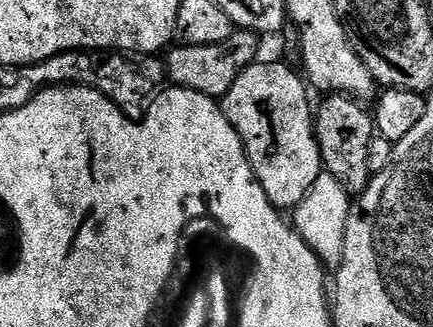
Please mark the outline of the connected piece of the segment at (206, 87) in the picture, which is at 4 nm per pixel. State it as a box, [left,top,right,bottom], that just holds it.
[166,29,260,101]

